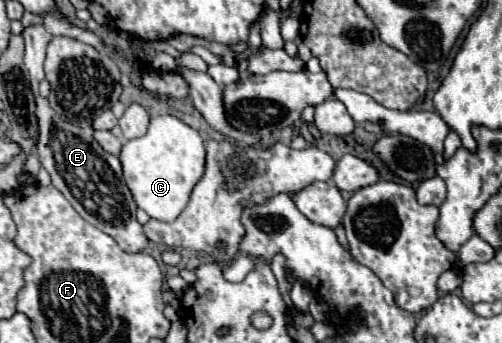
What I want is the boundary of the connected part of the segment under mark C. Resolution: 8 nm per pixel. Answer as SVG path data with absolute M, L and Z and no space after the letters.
M172 115L152 117L146 135L126 141L120 151L124 181L136 205L158 221L174 221L184 211L194 185L202 177L204 157L204 141L198 131Z

